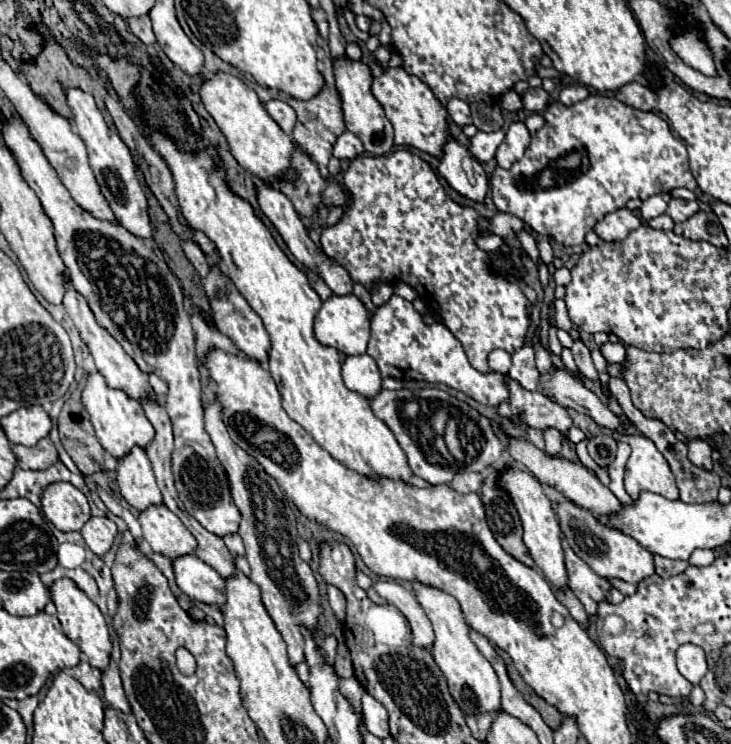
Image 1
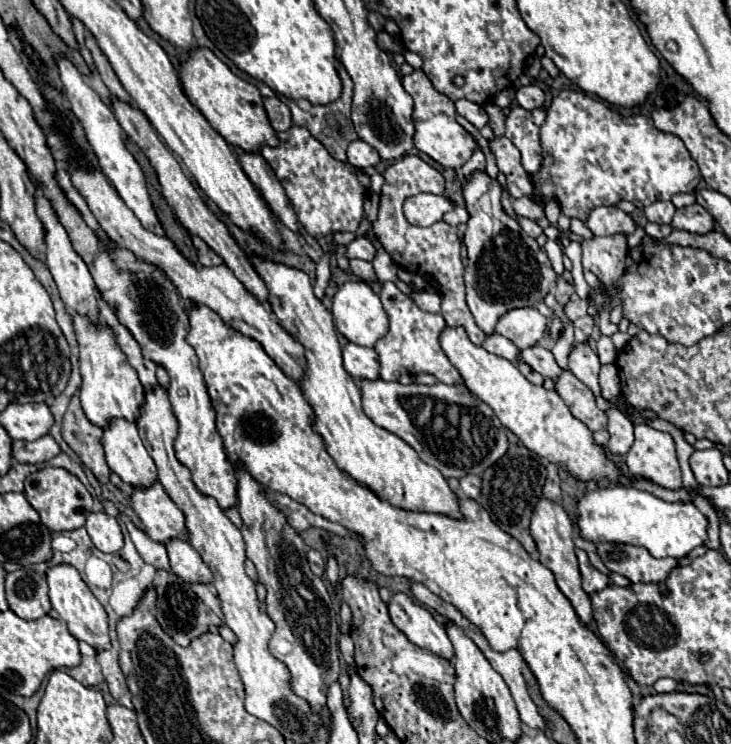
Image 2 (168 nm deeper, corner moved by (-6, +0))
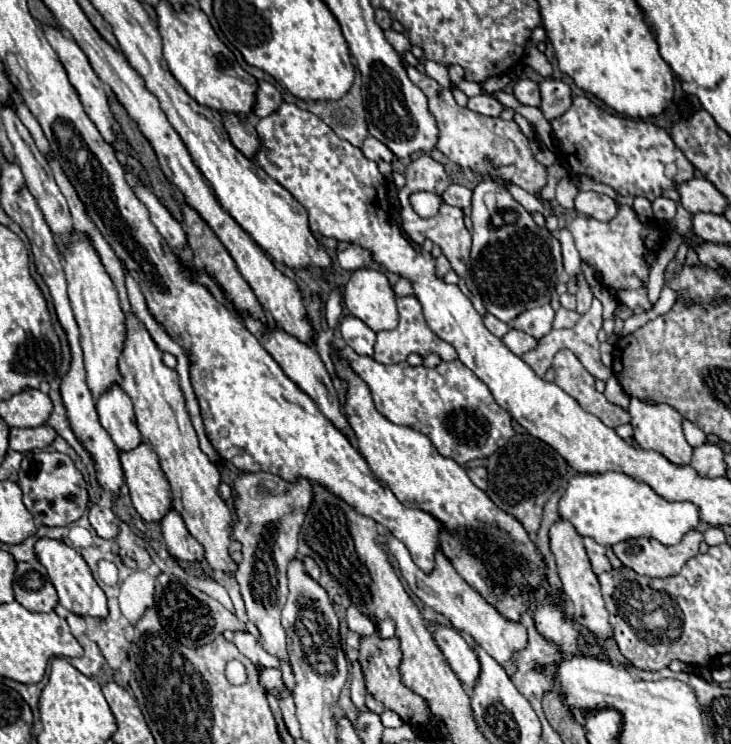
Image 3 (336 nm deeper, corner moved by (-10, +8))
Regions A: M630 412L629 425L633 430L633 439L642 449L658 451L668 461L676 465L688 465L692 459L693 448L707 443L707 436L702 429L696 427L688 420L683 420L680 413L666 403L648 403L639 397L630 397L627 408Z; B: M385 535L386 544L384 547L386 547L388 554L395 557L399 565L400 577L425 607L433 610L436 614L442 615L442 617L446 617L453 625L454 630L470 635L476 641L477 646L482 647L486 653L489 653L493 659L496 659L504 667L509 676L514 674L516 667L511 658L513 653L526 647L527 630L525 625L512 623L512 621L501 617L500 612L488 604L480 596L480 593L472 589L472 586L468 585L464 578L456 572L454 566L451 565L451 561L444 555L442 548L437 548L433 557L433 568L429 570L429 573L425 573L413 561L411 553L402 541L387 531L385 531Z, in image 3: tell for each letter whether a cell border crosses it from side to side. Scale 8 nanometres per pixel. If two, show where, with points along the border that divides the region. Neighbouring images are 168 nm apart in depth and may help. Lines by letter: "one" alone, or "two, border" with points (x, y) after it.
A: two, border (683, 420), (682, 425), (686, 440), (693, 447)
B: one

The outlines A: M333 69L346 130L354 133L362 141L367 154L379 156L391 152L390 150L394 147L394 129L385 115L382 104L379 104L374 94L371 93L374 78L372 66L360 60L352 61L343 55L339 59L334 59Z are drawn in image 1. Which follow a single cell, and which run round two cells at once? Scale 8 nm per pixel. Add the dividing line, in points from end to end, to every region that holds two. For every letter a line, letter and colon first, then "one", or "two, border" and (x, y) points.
A: one

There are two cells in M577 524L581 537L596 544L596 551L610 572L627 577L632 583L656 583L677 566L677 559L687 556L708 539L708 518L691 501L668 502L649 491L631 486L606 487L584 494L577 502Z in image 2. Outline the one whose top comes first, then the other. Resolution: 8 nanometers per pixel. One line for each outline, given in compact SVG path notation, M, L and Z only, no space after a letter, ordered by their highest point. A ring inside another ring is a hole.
M631 486L606 487L584 494L577 502L581 537L595 544L624 543L645 547L656 558L683 558L708 539L708 518L691 501L668 502Z
M600 542L596 551L610 572L627 577L632 583L656 583L677 566L676 558L656 558L645 547L624 543Z

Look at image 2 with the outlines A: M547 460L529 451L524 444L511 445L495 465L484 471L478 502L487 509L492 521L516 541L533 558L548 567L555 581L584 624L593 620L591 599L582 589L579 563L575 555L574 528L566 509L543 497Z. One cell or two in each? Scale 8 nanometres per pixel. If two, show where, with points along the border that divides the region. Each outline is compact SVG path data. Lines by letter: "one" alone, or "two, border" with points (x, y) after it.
A: two, border (542, 496), (532, 507), (528, 528), (529, 534), (535, 543), (538, 557)

